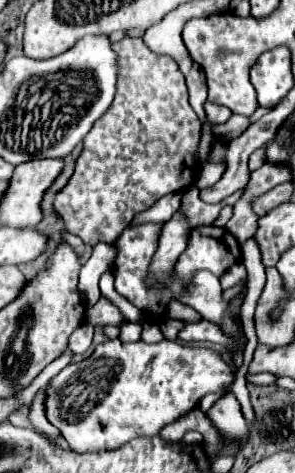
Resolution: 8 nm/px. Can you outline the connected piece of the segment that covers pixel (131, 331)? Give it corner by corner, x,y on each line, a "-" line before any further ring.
125,323
121,327
119,339
123,339
123,341
141,341
141,325
139,323

